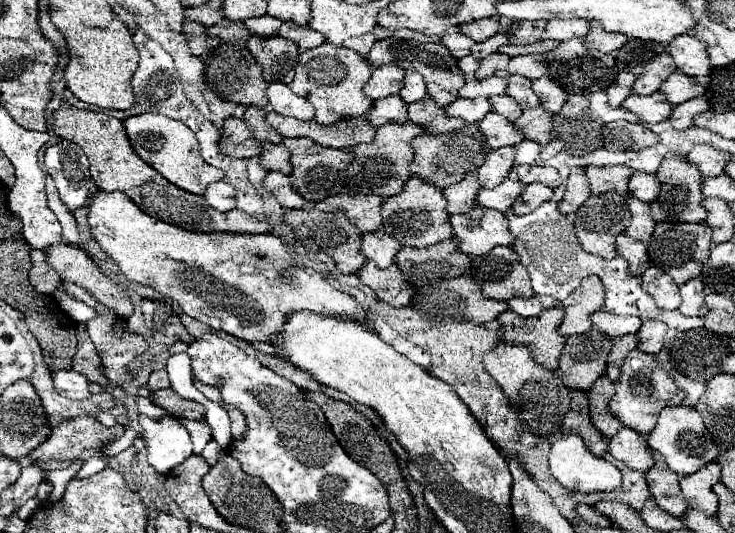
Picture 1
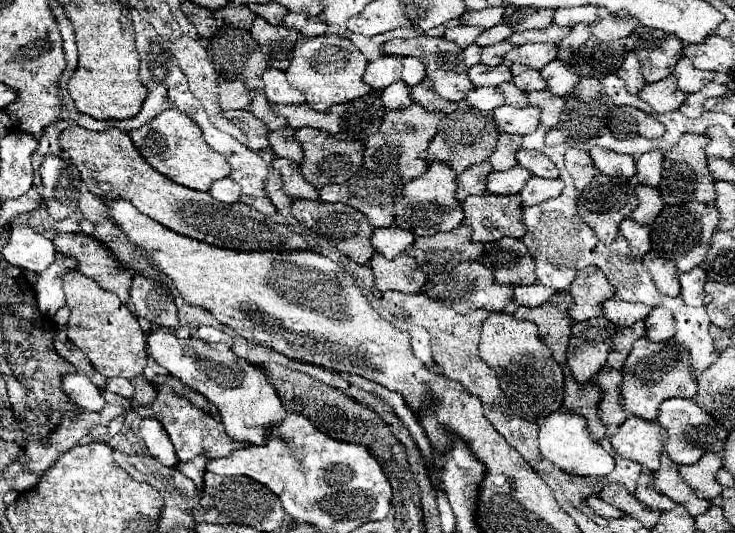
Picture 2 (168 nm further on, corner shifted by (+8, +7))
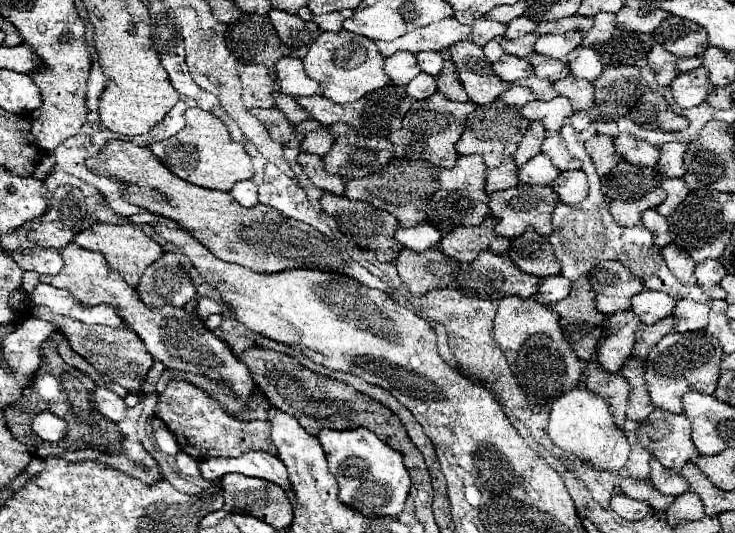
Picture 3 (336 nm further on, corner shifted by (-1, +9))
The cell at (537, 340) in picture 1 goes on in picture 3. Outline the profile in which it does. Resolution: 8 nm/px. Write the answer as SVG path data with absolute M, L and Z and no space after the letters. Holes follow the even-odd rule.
M580 276L572 284L568 298L548 306L560 316L564 338L580 360L590 360L596 354L596 342L604 334L602 326L606 316L594 310L594 298L596 294L592 292L586 276Z

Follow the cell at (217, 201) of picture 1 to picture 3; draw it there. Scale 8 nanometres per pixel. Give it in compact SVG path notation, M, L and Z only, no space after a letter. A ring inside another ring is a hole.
M252 180L236 182L236 184L232 186L230 194L232 194L232 198L234 198L238 204L242 204L244 208L250 208L250 206L254 206L254 204L258 202L258 188L256 188L256 184L254 184Z

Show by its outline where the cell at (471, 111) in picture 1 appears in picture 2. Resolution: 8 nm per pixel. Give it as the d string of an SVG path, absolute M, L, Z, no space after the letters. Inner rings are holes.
M475 88L467 94L467 104L479 110L495 110L505 104L505 98L499 88Z

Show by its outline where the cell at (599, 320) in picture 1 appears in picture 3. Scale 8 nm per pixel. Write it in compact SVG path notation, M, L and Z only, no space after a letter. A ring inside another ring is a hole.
M640 292L636 296L632 296L632 312L640 318L642 324L654 324L666 316L672 314L674 308L674 300L672 296L664 294L664 292Z

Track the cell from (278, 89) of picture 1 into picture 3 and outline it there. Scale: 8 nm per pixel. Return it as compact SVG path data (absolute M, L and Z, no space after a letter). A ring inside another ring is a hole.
M282 58L276 64L276 76L280 92L286 96L300 98L300 96L314 96L318 92L318 84L312 78L308 78L302 60L298 58Z

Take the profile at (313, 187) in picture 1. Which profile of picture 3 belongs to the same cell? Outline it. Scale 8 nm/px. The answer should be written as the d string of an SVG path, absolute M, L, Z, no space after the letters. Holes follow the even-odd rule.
M332 124L334 144L322 158L328 174L346 180L364 178L384 166L392 156L392 144L386 138L366 138L356 134L348 124Z

